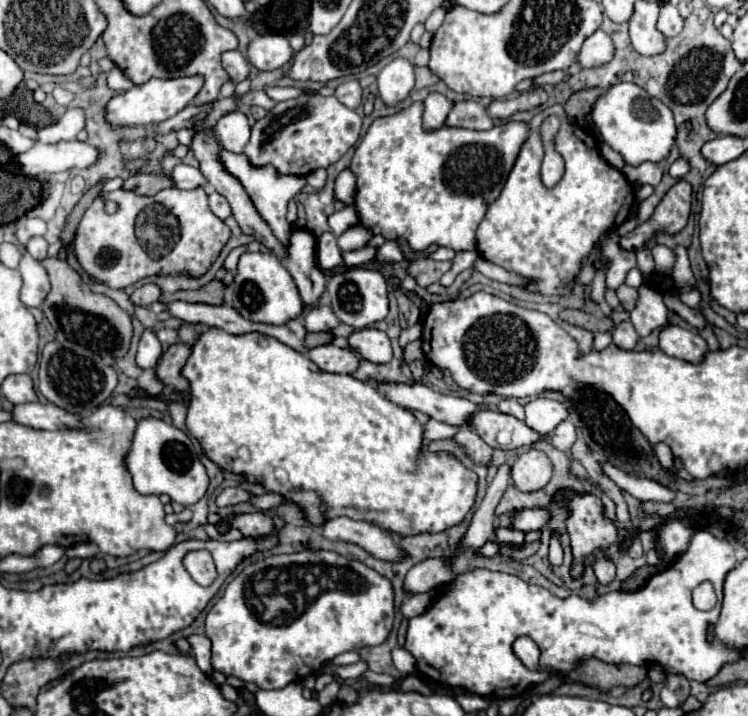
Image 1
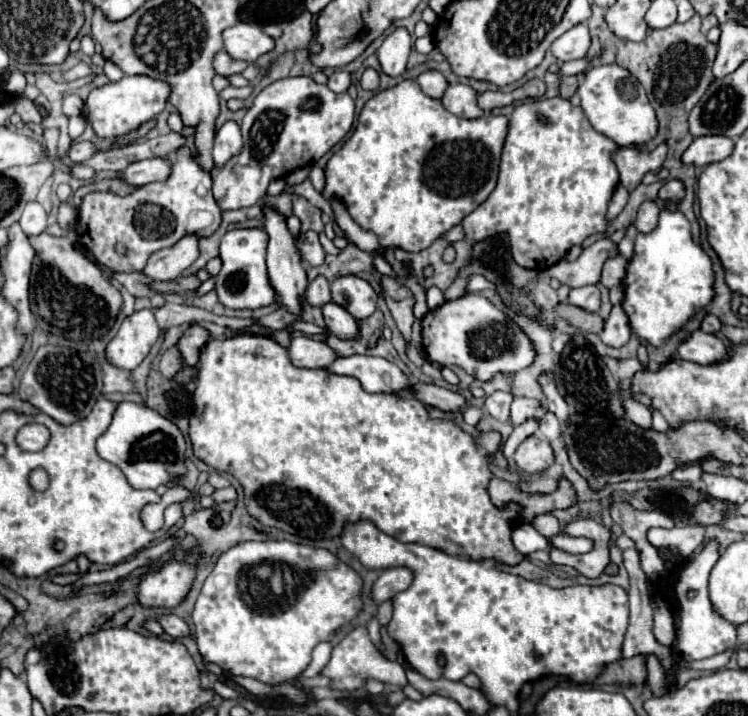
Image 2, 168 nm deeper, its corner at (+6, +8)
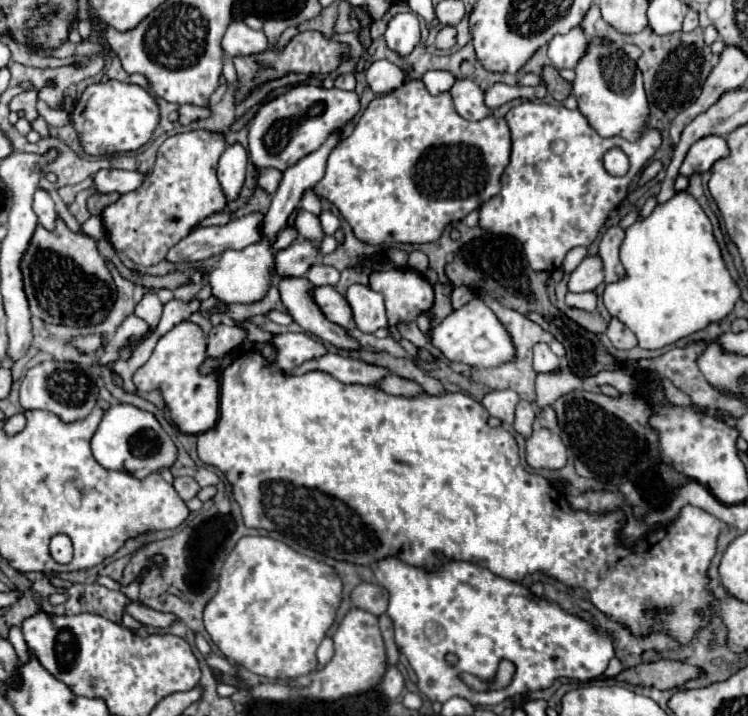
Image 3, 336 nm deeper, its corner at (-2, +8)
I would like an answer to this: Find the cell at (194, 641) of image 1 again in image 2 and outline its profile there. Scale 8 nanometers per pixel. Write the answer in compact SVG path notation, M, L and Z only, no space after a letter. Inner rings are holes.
M175 614L157 616L155 620L161 624L161 628L165 630L165 634L169 634L171 638L181 638L181 636L187 636L189 634L189 626L185 624L185 620L181 620Z

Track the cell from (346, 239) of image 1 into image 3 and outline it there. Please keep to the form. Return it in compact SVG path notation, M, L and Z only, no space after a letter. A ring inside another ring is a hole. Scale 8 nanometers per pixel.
M321 212L319 220L321 220L321 226L323 226L325 234L329 234L329 236L335 234L335 230L339 228L339 218L333 212Z

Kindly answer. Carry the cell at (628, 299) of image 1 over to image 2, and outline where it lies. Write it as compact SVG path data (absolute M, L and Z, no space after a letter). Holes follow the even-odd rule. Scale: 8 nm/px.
M617 252L613 258L607 258L601 272L601 284L605 288L619 286L625 276L625 266L627 266L627 260L621 256L621 252Z

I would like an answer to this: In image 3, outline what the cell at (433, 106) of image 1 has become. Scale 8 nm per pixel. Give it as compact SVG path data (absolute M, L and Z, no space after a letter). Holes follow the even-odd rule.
M431 70L423 76L423 84L427 86L427 90L431 94L441 94L441 92L447 92L451 90L451 86L455 84L455 76L451 72L445 72L445 70Z

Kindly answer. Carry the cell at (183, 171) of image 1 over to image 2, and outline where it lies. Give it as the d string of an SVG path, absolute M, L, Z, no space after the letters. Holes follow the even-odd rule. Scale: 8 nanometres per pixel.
M153 158L153 160L141 160L141 162L133 162L129 164L125 170L117 172L119 180L125 180L125 184L137 188L149 182L157 182L157 180L165 180L169 176L171 164L165 158Z

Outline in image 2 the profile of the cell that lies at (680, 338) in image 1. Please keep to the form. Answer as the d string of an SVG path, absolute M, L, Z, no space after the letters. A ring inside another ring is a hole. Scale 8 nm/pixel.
M701 330L693 332L677 350L677 356L695 364L717 364L729 356L727 344L715 334L705 334Z

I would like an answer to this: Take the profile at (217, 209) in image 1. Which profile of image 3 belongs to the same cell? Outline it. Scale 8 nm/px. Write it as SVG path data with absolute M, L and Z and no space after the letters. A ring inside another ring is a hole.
M297 84L285 94L265 102L249 124L249 156L257 172L277 168L285 172L303 156L315 152L331 134L341 132L359 112L357 92Z

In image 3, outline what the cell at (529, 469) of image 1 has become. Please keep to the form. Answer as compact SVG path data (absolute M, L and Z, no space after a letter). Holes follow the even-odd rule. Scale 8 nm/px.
M535 428L527 440L527 464L535 470L559 470L567 464L567 450L559 434Z

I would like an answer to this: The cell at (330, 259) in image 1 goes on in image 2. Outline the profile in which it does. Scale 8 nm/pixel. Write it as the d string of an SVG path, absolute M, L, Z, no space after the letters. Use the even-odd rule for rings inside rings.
M309 230L305 234L301 234L297 240L297 250L301 254L301 260L305 260L309 266L321 266L323 260L325 260L325 252L319 244L319 238L317 238L317 232Z

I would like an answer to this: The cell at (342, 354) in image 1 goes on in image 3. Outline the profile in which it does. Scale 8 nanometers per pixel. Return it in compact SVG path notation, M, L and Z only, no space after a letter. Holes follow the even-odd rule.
M279 334L271 342L279 348L275 364L285 372L301 366L307 360L315 360L327 354L323 342L309 334Z

